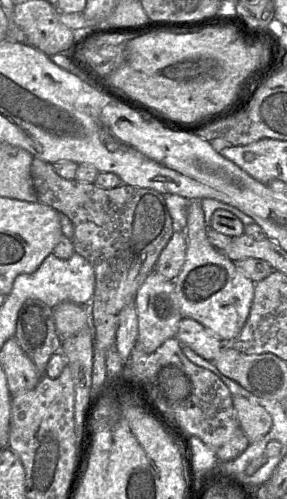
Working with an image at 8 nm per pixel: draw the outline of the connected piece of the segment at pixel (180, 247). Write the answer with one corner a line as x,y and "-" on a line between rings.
186,227
184,231
175,231
160,253
154,270
168,280
174,280
180,273
187,252

